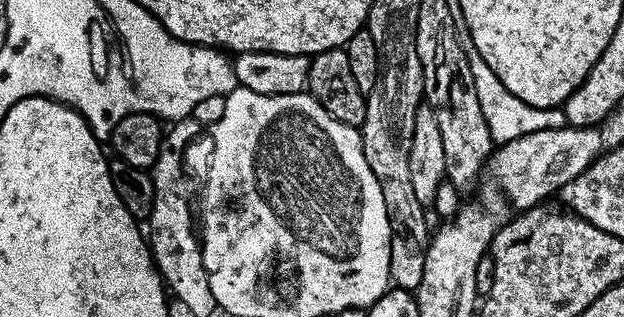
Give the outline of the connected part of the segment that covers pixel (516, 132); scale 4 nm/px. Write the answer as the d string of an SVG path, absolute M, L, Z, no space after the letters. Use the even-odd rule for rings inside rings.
M462 18L456 19L457 38L461 42L461 50L465 50L465 58L469 58L469 70L473 70L473 82L477 90L477 102L481 102L481 114L485 114L485 126L489 126L489 134L496 145L509 142L513 138L521 138L525 134L533 134L533 130L545 130L546 128L562 128L567 124L566 115L562 107L538 108L521 102L485 66L485 59L480 59L477 48L471 48L471 35L467 32L467 24Z

